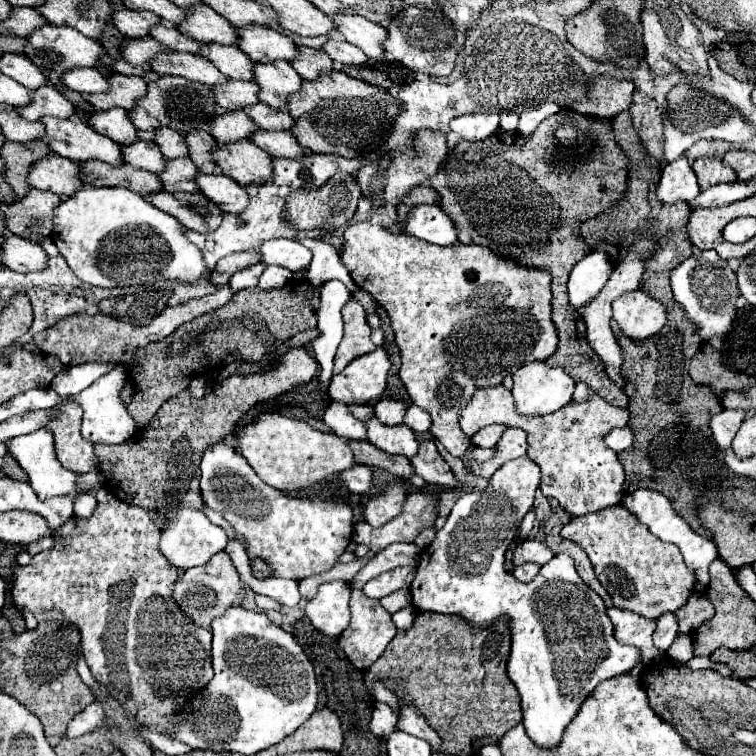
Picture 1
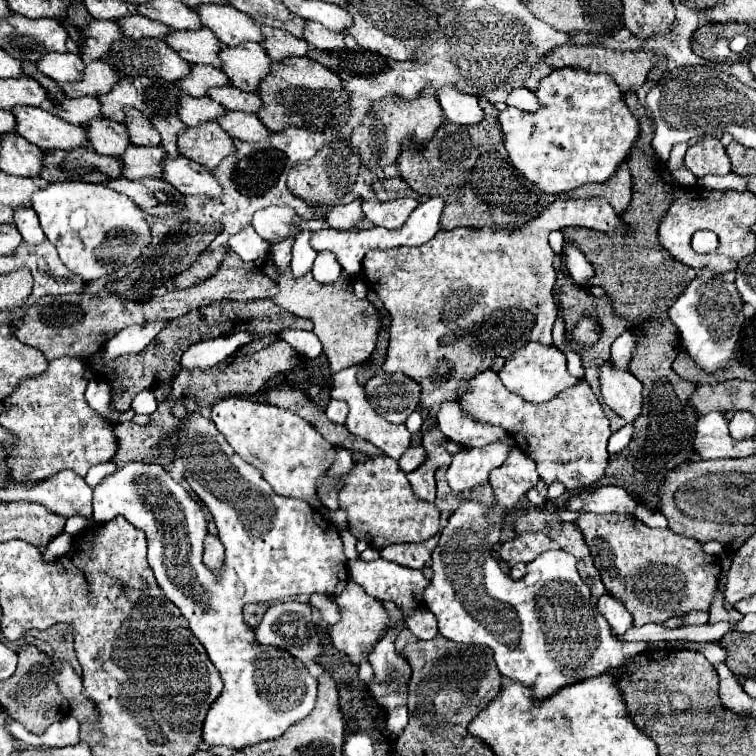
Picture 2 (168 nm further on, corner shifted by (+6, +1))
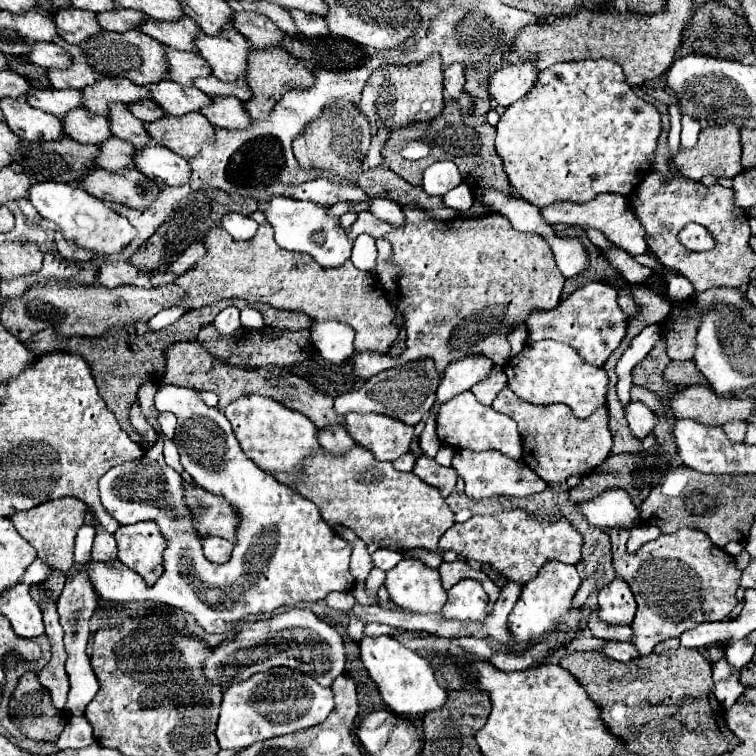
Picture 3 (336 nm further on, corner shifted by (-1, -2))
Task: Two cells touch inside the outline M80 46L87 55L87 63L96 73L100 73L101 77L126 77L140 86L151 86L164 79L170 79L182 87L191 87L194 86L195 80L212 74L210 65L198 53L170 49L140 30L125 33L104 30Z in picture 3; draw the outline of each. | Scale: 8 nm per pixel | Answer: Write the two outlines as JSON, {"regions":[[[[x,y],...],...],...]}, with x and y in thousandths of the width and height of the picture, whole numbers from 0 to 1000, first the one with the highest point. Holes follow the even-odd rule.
{"regions":[[[[185,40],[152,44],[135,41],[132,46],[106,58],[115,73],[115,83],[132,101],[167,102],[180,112],[200,114],[221,104],[222,78],[218,60]]],[[[220,65],[222,78],[221,104],[241,112],[257,114],[258,106],[279,101],[280,93],[274,81],[262,70]]]]}

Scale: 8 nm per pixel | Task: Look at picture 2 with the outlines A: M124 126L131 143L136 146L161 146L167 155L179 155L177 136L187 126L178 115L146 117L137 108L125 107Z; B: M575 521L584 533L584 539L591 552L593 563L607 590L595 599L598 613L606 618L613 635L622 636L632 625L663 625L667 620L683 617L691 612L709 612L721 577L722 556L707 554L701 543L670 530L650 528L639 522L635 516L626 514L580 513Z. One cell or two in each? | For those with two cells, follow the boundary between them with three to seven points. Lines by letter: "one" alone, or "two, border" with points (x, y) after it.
A: two, border (149, 117), (149, 122), (159, 134), (161, 144)
B: two, border (607, 593), (611, 593), (621, 602), (631, 615), (633, 624)

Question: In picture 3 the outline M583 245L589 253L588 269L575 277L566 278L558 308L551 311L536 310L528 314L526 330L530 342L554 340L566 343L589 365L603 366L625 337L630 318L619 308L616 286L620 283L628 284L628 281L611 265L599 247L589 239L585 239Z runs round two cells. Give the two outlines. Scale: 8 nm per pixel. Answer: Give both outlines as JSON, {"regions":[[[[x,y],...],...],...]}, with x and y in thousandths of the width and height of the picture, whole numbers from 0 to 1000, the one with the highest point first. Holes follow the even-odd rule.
{"regions":[[[[774,316],[771,324],[779,335],[780,349],[778,356],[771,357],[771,361],[766,361],[761,366],[749,368],[741,398],[750,397],[753,390],[757,390],[761,384],[771,380],[771,377],[776,377],[776,374],[794,373],[810,378],[817,378],[820,374],[831,376],[828,368],[824,368],[824,362],[813,352],[808,351],[808,347],[804,345],[792,327],[788,327],[779,316]]],[[[783,373],[761,384],[750,397],[741,398],[738,407],[729,411],[709,410],[698,415],[696,437],[701,452],[733,450],[749,454],[779,483],[798,484],[827,446],[832,422],[819,407],[815,378]]]]}

